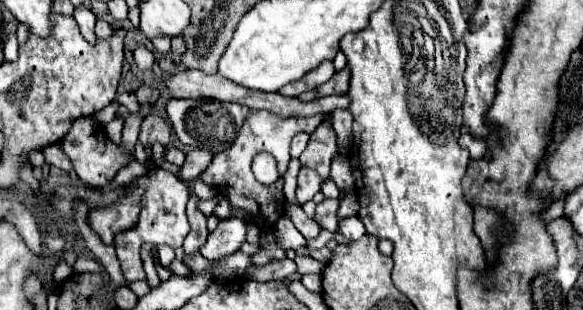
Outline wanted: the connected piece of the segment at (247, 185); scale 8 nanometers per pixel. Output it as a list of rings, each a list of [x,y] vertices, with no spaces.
[[[250,110],[250,116],[244,122],[234,144],[224,152],[214,154],[210,166],[200,174],[200,178],[204,180],[204,184],[216,186],[216,190],[222,192],[224,198],[228,198],[232,210],[244,214],[244,220],[248,224],[256,224],[260,230],[268,230],[278,222],[278,218],[284,212],[284,198],[276,198],[276,192],[282,190],[284,180],[280,178],[272,186],[260,184],[250,170],[250,162],[258,152],[270,152],[278,160],[280,176],[284,176],[284,172],[288,168],[288,160],[290,160],[288,154],[290,154],[290,142],[294,138],[294,134],[314,132],[322,120],[324,120],[324,116],[320,116],[320,114],[310,116],[310,118],[288,118],[288,120],[284,120],[276,114],[268,114],[266,110]]]

